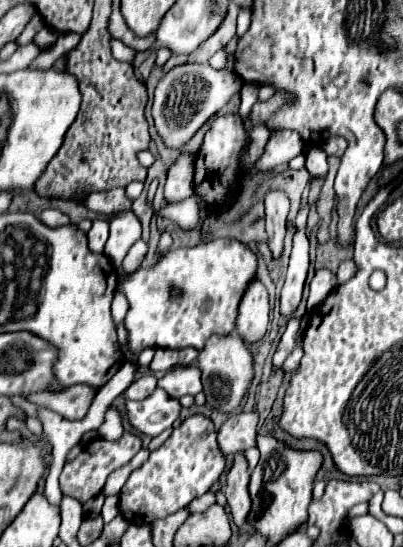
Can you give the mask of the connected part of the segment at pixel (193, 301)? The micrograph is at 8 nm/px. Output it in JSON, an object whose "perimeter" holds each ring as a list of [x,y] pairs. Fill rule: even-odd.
{"perimeter":[[[215,238],[209,242],[201,242],[195,248],[179,248],[169,250],[161,256],[161,260],[153,268],[137,270],[133,274],[119,276],[119,286],[129,300],[129,312],[125,316],[127,328],[127,350],[139,356],[145,348],[197,348],[201,350],[211,334],[229,334],[235,328],[237,320],[237,306],[239,300],[255,276],[257,270],[257,256],[249,250],[247,244],[233,240],[233,238]],[[169,288],[181,288],[181,300],[169,300]]]}

